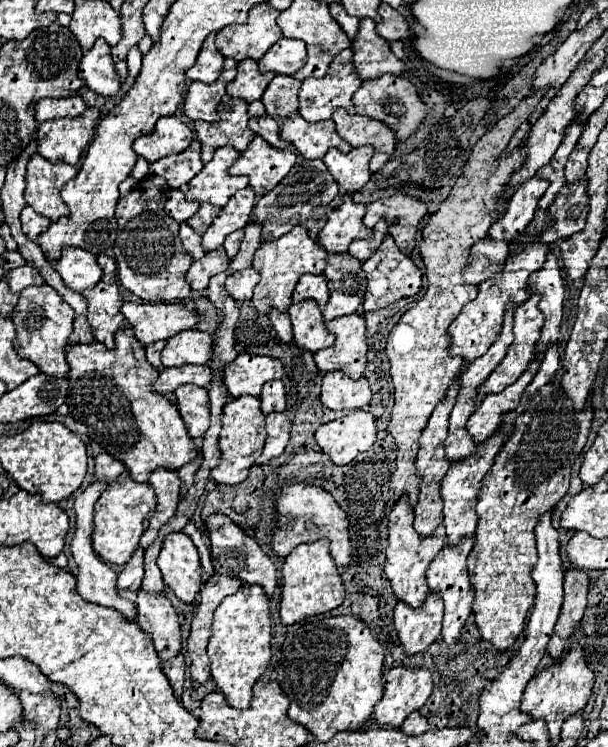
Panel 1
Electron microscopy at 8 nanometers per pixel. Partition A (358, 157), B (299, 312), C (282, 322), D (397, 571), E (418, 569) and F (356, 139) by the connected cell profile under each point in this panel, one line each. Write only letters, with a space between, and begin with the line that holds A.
A
B
C
D E
F

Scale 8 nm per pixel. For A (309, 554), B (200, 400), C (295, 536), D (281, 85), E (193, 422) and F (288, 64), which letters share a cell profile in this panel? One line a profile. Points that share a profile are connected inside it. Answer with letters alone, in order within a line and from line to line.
A
B E
C
D
F

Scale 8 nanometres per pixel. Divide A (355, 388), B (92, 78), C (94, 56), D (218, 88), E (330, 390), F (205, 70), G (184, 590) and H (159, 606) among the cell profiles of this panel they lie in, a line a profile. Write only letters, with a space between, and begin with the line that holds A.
A E
B C
D
F
G
H

